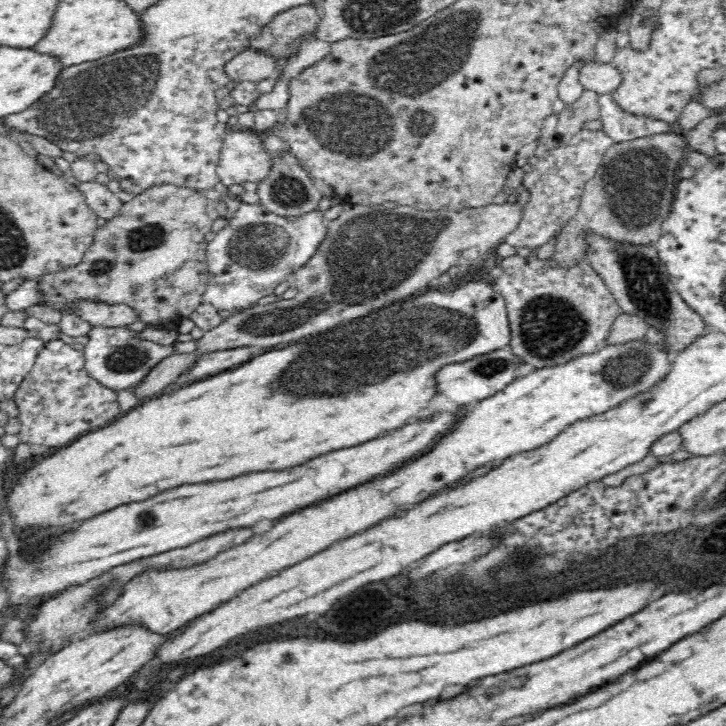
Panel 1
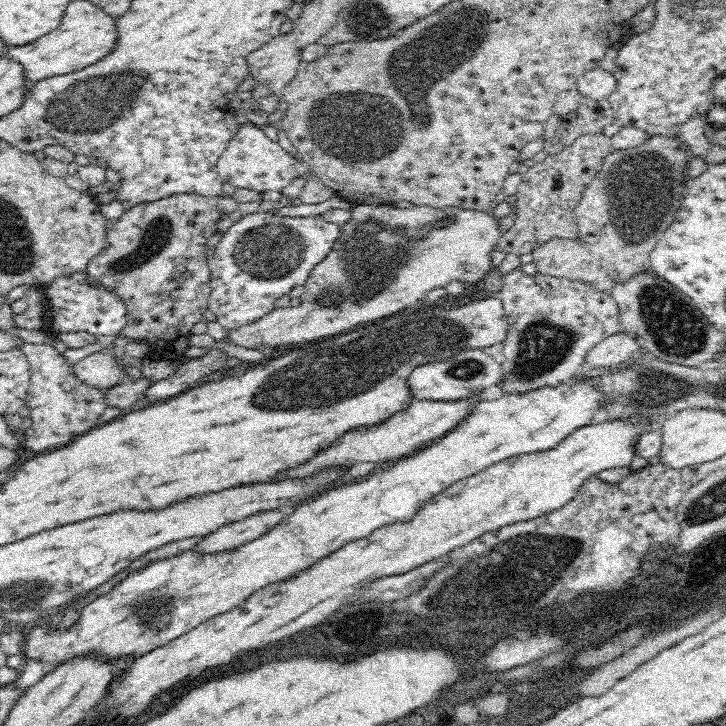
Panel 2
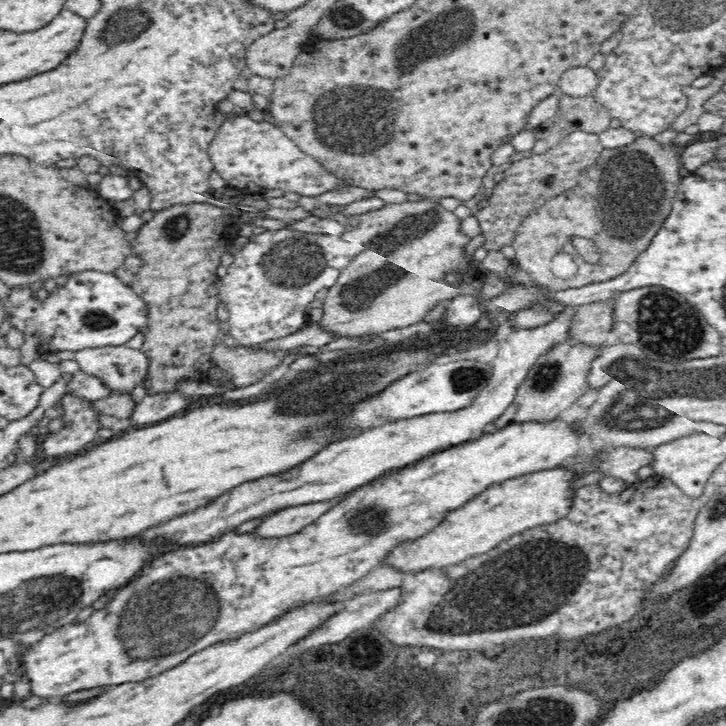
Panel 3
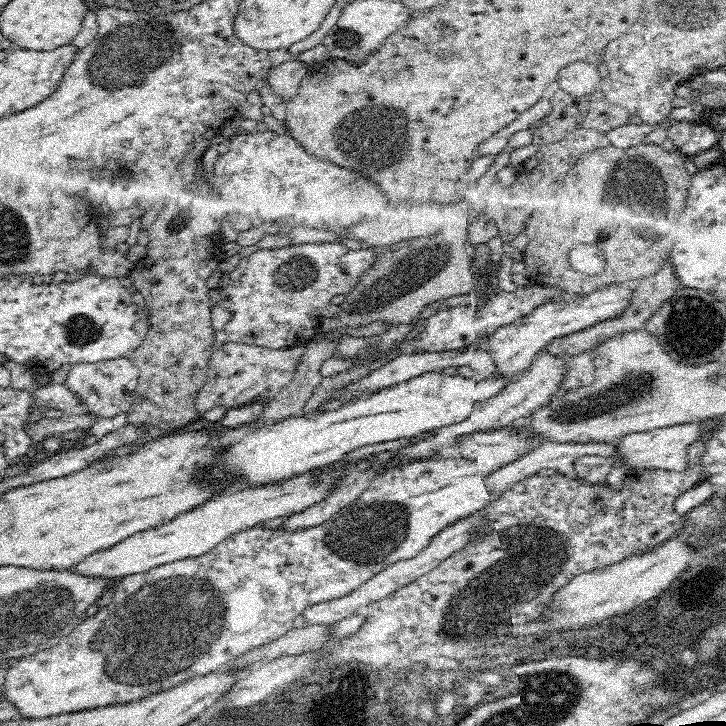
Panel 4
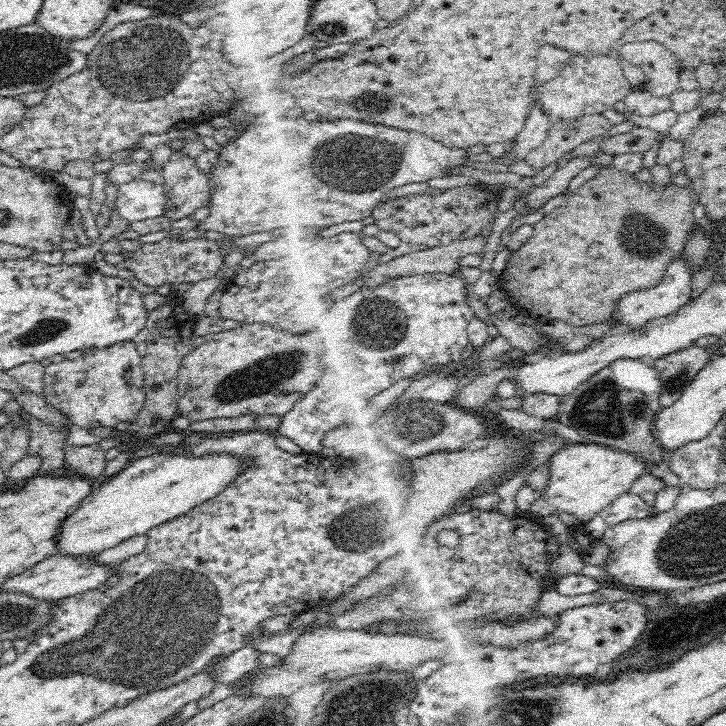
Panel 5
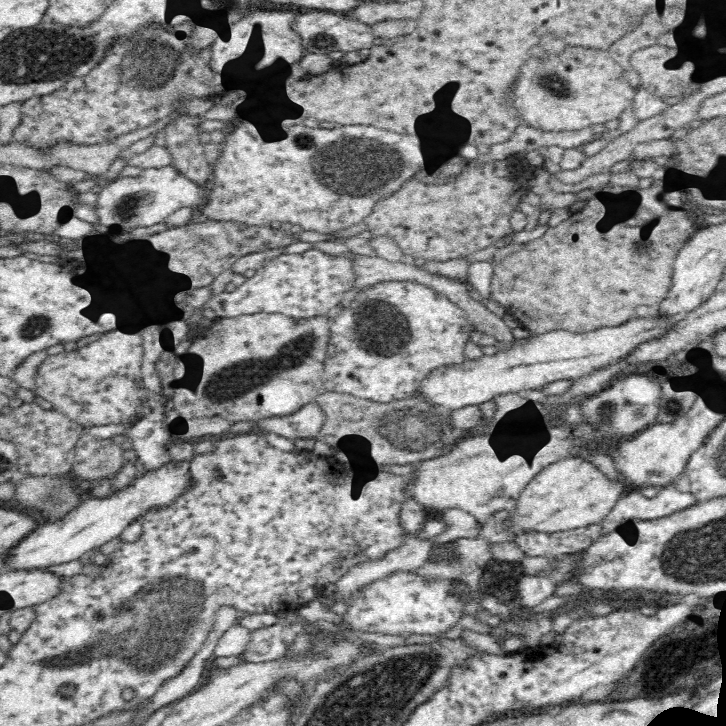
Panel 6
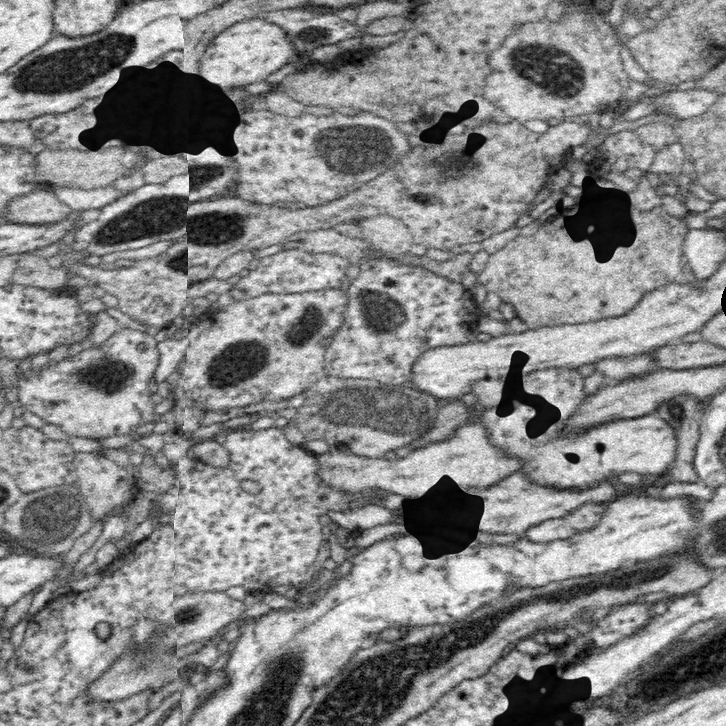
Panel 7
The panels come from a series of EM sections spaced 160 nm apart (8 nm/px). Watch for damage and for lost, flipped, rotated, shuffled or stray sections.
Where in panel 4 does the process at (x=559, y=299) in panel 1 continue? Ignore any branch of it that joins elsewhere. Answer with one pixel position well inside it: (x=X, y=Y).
(x=533, y=389)

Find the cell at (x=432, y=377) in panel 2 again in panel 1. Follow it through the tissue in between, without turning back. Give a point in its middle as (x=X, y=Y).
(x=464, y=382)

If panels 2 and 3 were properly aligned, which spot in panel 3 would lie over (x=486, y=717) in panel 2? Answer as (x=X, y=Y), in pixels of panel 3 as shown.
(x=500, y=724)

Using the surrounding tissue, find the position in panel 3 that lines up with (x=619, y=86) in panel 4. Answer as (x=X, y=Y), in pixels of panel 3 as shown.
(x=613, y=94)

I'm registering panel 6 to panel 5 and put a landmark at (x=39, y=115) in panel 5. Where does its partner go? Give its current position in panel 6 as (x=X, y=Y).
(x=37, y=109)

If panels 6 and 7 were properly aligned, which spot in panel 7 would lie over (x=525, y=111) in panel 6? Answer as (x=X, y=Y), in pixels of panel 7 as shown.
(x=525, y=95)

